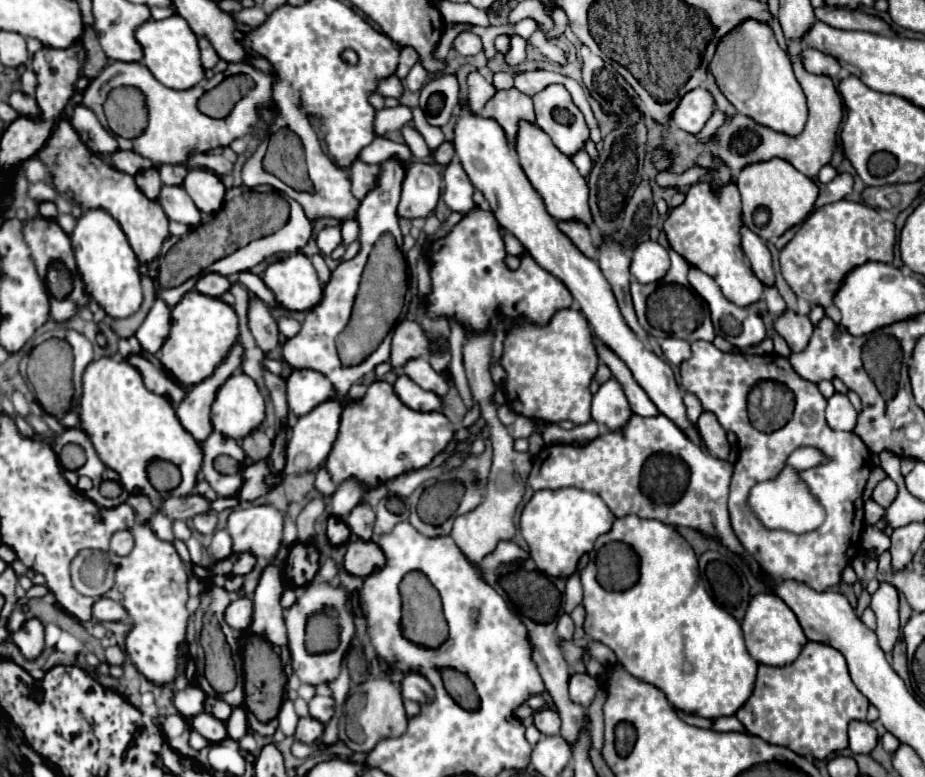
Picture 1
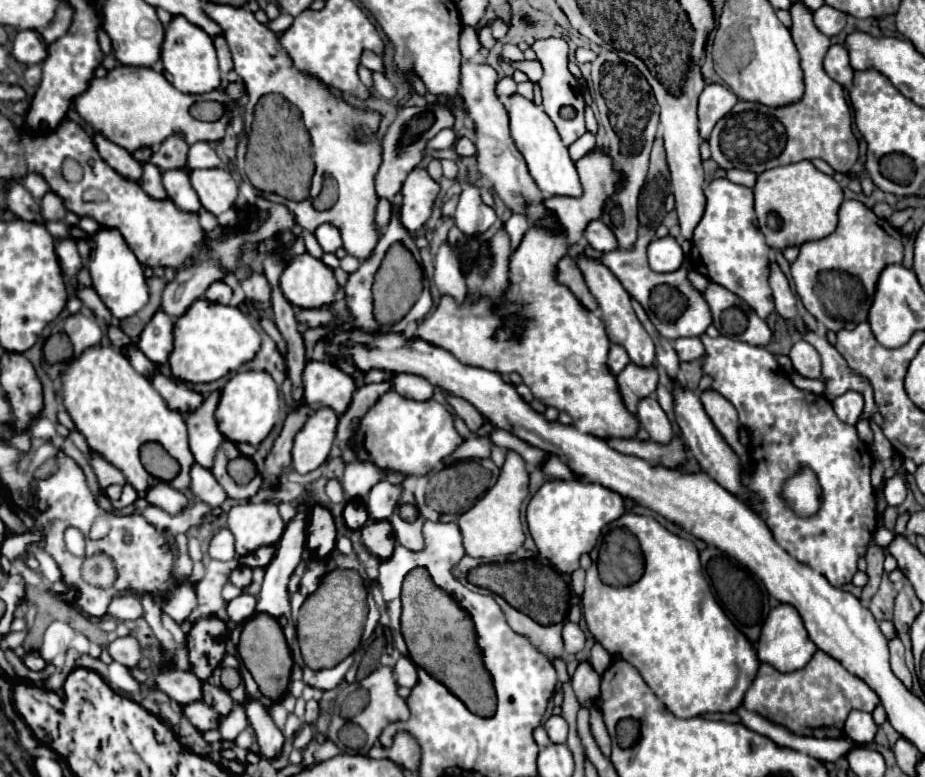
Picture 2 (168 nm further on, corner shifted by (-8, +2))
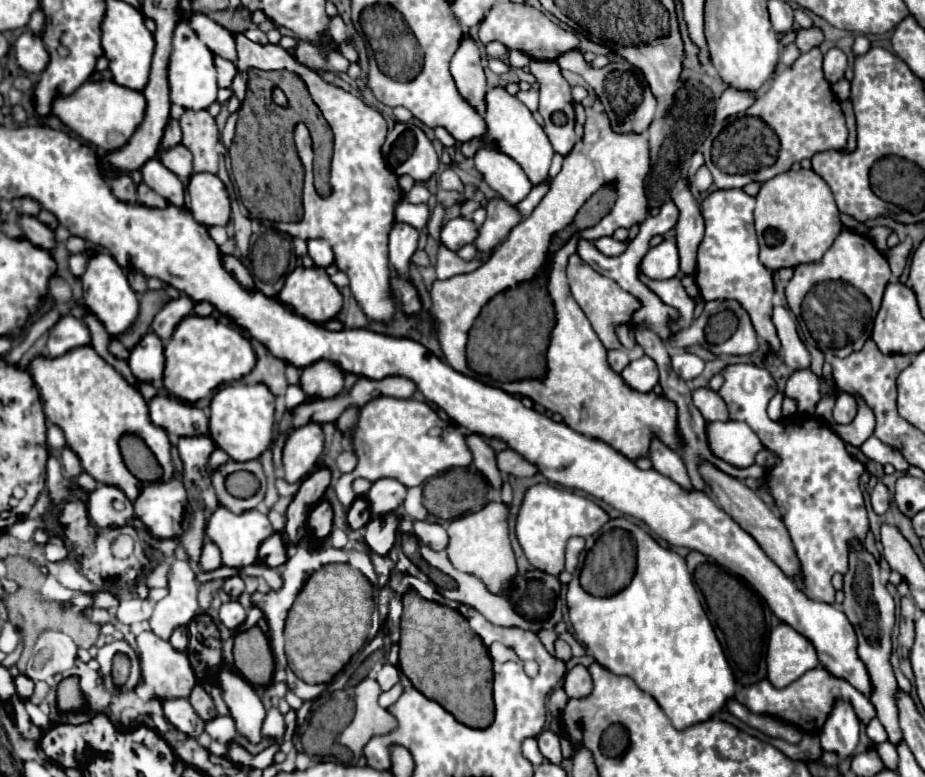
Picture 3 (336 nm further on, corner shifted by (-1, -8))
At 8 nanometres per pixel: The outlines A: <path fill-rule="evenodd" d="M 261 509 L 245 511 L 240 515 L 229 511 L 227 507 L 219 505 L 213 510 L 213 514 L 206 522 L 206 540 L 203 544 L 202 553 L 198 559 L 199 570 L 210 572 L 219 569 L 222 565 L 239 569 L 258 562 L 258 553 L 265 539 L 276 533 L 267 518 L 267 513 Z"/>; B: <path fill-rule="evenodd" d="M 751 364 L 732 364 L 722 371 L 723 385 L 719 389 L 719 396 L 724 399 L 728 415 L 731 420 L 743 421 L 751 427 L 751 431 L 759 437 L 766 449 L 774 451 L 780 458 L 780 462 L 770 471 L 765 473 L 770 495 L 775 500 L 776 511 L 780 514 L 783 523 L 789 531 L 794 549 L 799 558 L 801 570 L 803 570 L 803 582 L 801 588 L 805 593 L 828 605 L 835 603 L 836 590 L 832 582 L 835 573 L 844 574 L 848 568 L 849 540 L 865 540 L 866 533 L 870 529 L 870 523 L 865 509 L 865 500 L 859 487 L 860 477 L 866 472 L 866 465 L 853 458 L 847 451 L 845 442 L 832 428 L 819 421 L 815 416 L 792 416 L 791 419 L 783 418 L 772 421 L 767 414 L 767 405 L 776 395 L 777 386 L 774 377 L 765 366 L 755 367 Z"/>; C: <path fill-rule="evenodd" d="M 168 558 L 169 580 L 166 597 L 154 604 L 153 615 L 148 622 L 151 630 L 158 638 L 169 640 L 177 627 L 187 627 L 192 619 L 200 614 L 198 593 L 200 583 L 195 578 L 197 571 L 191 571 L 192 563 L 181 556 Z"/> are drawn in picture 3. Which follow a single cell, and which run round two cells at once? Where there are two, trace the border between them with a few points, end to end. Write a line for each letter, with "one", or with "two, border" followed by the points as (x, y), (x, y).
A: two, border (207, 540), (217, 548), (223, 564)
B: one
C: one

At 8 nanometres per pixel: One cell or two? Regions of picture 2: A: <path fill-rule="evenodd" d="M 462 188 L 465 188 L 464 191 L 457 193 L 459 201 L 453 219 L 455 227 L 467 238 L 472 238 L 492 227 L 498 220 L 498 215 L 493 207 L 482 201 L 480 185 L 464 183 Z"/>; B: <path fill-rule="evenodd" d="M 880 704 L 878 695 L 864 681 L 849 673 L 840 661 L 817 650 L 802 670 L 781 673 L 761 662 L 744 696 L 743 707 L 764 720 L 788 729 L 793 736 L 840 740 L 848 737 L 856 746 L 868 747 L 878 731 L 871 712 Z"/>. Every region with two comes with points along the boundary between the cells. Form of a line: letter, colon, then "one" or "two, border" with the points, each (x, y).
A: one
B: two, border (870, 712), (852, 710), (847, 715), (843, 724), (845, 736)

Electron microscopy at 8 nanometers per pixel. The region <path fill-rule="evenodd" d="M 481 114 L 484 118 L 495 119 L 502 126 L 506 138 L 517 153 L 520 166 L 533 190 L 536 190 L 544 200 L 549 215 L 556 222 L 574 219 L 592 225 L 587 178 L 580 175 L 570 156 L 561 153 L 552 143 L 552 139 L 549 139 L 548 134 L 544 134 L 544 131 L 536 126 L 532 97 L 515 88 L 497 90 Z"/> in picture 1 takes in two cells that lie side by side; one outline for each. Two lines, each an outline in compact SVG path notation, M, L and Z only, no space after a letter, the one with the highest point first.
M515 88L497 90L486 103L481 114L484 118L495 119L502 126L506 138L513 147L515 146L519 120L527 119L528 122L535 122L532 97Z
M527 119L519 120L514 150L533 190L536 190L544 200L549 215L556 222L574 219L592 225L587 178L580 175L570 156L561 153L552 143L552 139L549 139L548 134L544 134L544 131L536 126L536 122L528 122Z

